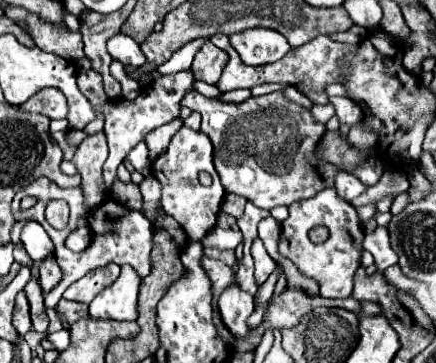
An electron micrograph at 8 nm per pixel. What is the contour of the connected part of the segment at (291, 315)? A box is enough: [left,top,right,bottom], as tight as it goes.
[263,287,361,329]

